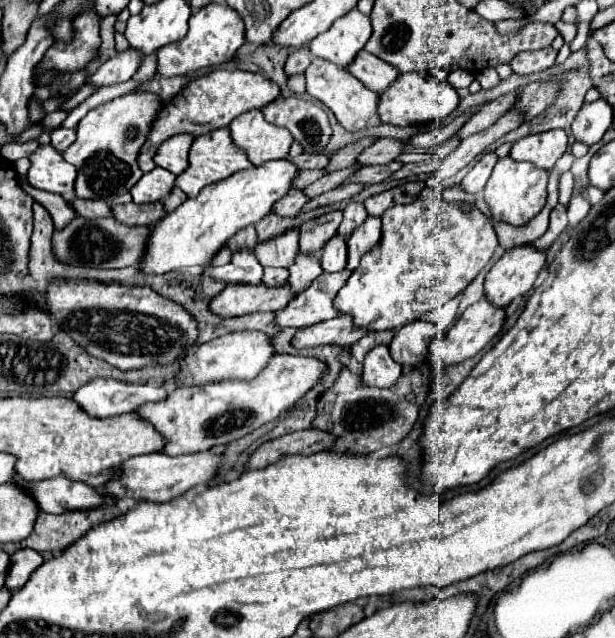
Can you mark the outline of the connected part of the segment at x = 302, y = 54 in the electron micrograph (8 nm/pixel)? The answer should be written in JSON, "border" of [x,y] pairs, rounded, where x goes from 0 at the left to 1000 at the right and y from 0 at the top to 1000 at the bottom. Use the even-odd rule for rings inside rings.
{"border":[[[491,72],[491,75],[481,75],[468,94],[465,94],[465,103],[462,103],[462,113],[465,119],[478,119],[478,116],[494,116],[498,103],[507,97],[507,85],[501,78],[501,72]]]}

